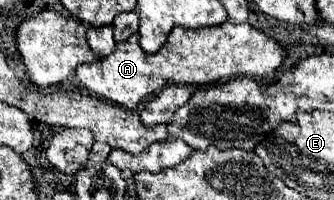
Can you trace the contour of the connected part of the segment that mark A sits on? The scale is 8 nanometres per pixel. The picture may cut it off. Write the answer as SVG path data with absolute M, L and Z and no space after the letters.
M228 20L220 26L208 26L208 28L200 28L200 30L190 30L190 28L176 26L176 28L172 28L166 44L156 54L146 54L138 44L138 34L134 34L126 42L116 44L116 48L110 56L102 58L94 64L82 64L78 68L78 78L88 88L92 88L96 96L106 98L106 100L110 100L114 104L120 104L120 106L126 106L126 108L136 108L136 104L142 98L158 92L160 88L164 88L168 84L186 84L186 86L188 84L198 84L198 86L202 86L202 84L214 84L214 82L220 82L220 80L230 80L230 78L236 78L236 76L268 78L282 66L284 60L286 60L286 50L274 38L256 30L248 22L236 24L236 22Z

